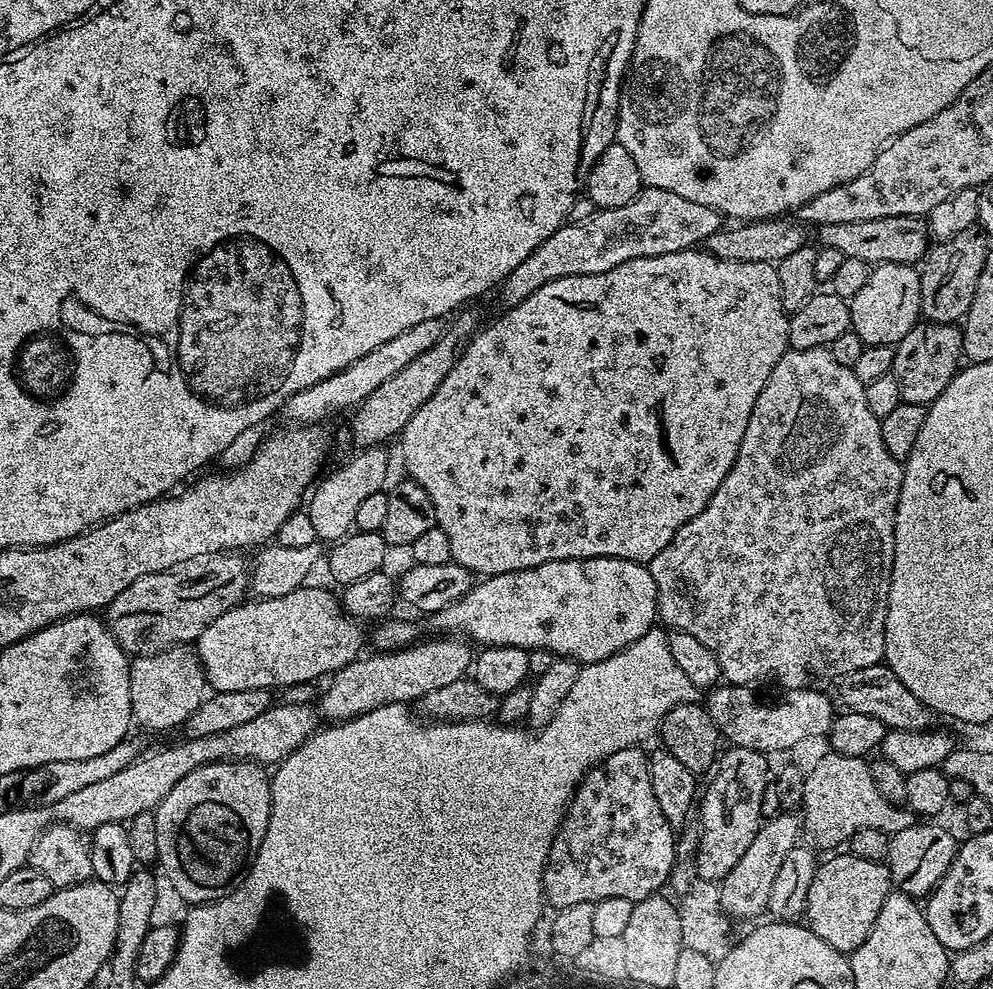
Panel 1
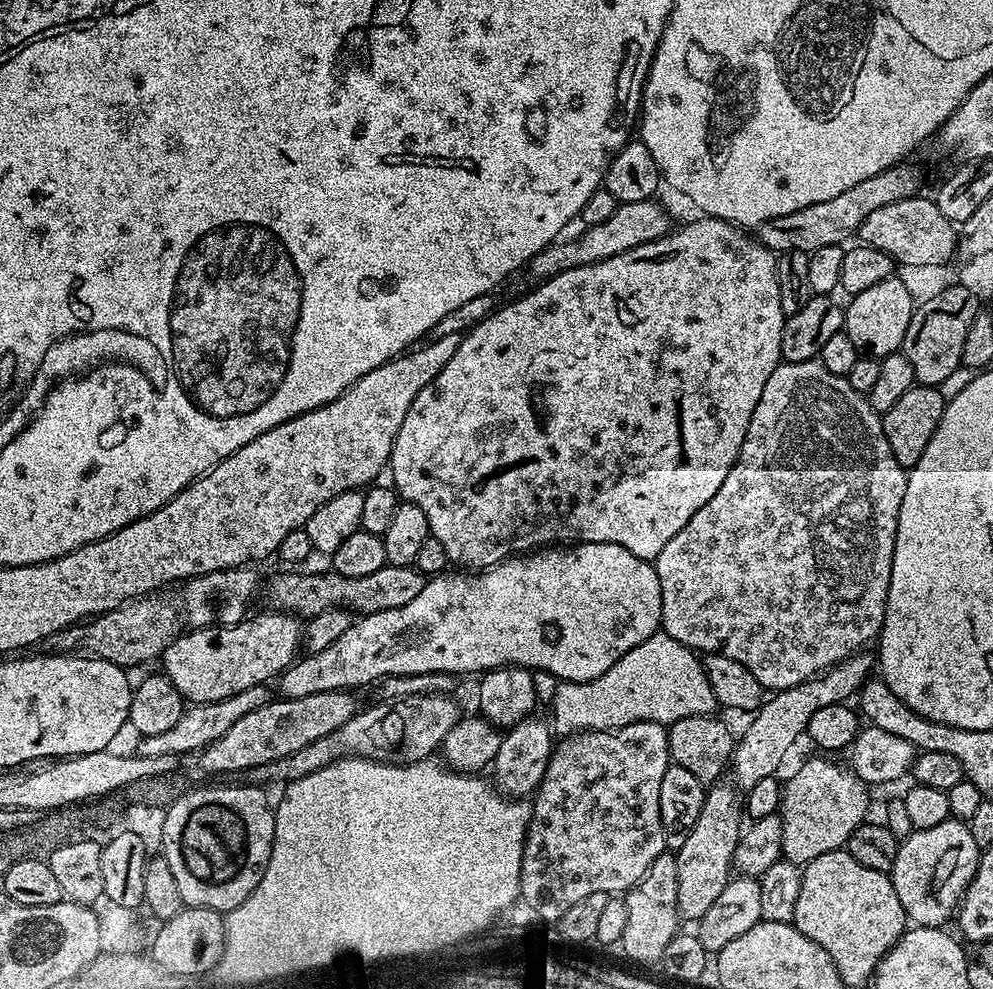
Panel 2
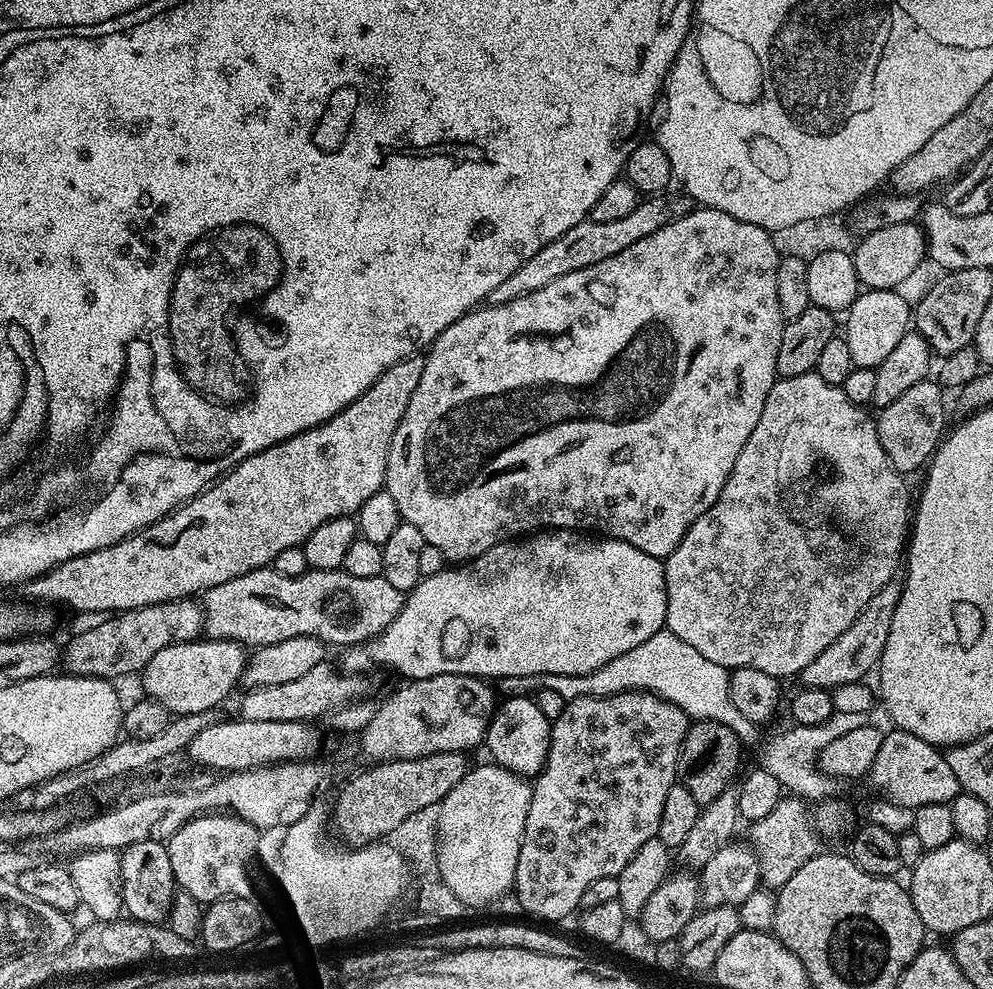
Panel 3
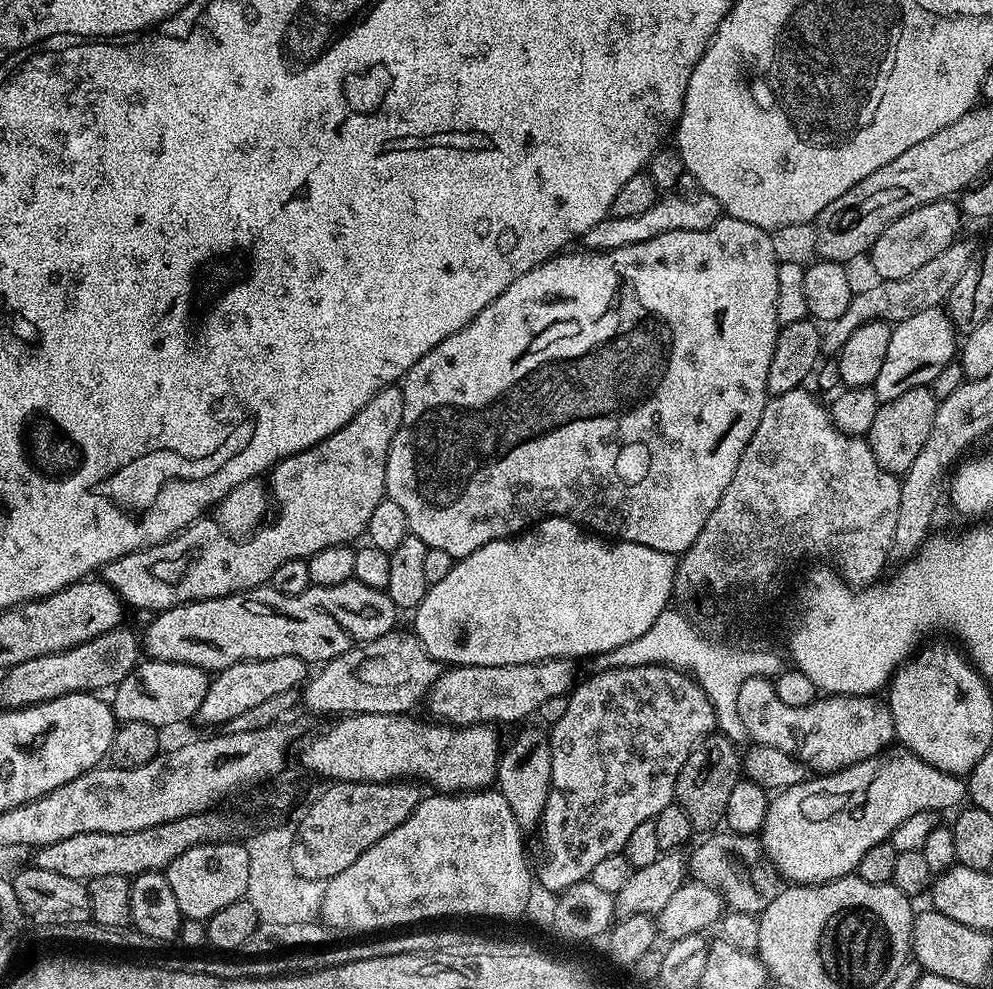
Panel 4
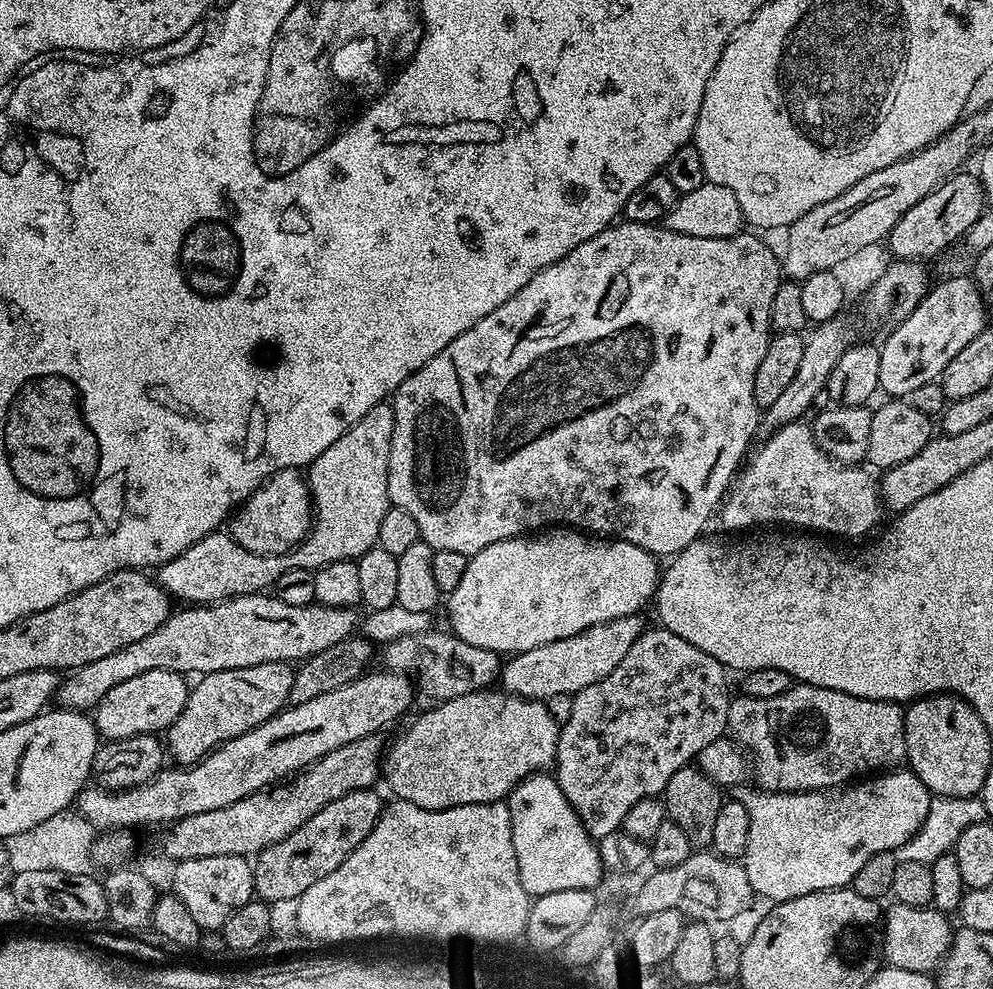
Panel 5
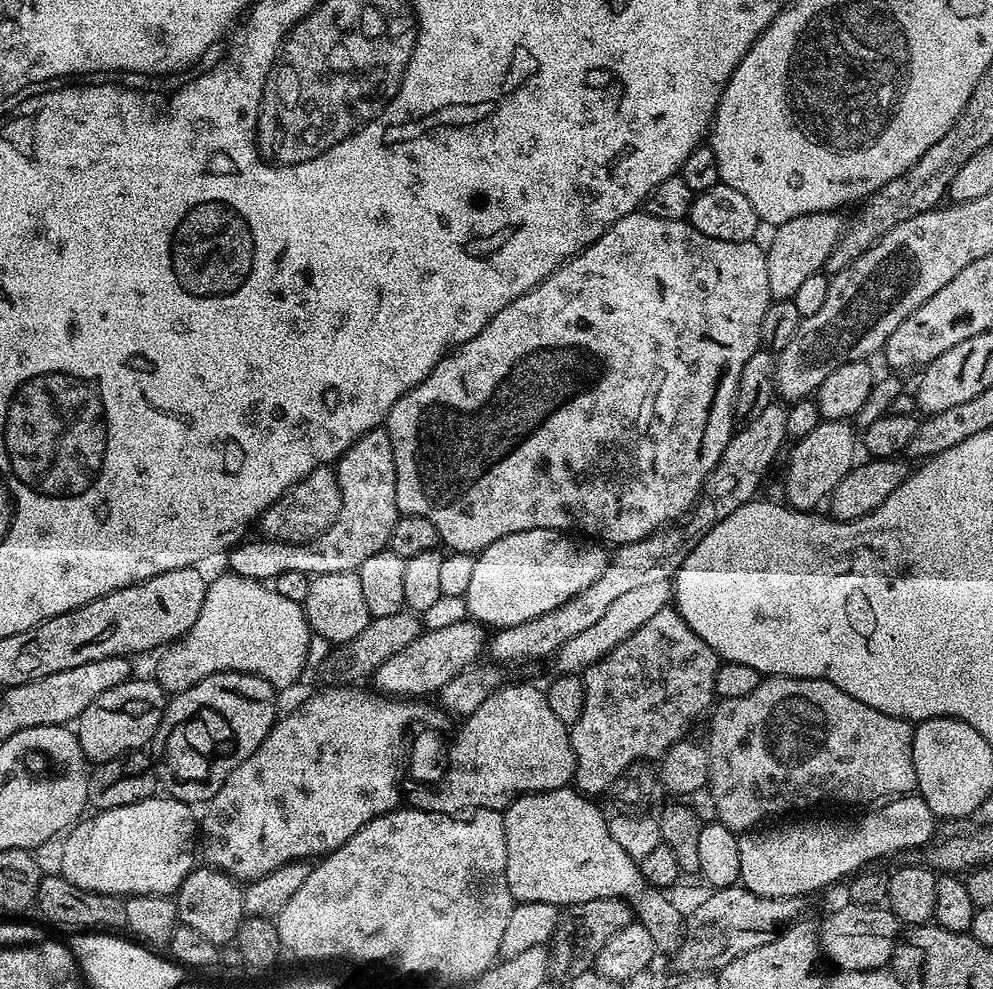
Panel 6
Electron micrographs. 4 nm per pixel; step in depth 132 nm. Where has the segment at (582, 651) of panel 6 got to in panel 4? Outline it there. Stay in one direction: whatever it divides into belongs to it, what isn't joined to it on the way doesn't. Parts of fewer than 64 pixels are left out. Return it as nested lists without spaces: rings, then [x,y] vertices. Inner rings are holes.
[[[543,660],[518,666],[452,666],[436,679],[426,697],[426,705],[437,721],[463,726],[466,724],[512,724],[528,715],[539,713],[542,702],[571,693],[577,683],[577,665],[571,660]]]

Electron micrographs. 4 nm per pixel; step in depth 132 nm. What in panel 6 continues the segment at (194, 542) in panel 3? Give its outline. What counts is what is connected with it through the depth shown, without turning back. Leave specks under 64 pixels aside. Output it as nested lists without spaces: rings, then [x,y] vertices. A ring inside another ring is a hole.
[[[383,427],[365,432],[335,461],[334,469],[341,488],[341,510],[338,518],[320,536],[308,543],[284,544],[241,542],[227,553],[227,567],[234,574],[271,582],[278,574],[298,570],[309,578],[322,574],[356,572],[373,554],[388,548],[390,530],[402,514],[396,509],[396,471],[394,446]]]

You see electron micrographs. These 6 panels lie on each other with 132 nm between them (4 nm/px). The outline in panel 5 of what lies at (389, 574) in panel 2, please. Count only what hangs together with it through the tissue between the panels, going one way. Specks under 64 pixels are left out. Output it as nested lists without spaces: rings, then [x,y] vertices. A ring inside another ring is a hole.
[[[271,594],[255,596],[234,596],[231,600],[222,600],[207,606],[184,606],[173,611],[172,615],[153,630],[146,638],[138,638],[138,642],[130,642],[130,646],[122,646],[122,650],[114,650],[114,654],[106,654],[104,658],[95,659],[82,668],[75,669],[67,679],[65,677],[57,688],[56,700],[61,707],[71,711],[87,711],[99,704],[102,697],[114,686],[129,678],[138,678],[138,674],[146,674],[146,670],[170,670],[181,674],[196,672],[207,674],[231,668],[245,668],[259,664],[278,664],[281,662],[303,662],[309,656],[318,654],[338,642],[347,640],[358,628],[355,607],[339,608],[313,602],[306,606],[286,606],[278,597]]]

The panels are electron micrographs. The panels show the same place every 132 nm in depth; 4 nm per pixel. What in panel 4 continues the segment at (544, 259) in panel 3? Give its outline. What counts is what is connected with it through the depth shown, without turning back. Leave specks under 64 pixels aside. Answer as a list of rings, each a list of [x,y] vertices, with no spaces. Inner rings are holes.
[[[699,190],[693,191],[693,196],[672,196],[676,194],[661,195],[645,210],[638,214],[638,218],[618,218],[609,215],[608,219],[598,222],[582,238],[585,249],[594,252],[609,252],[622,246],[634,246],[638,242],[650,242],[650,238],[658,238],[658,234],[670,234],[670,230],[706,230],[712,228],[722,215],[718,198]]]

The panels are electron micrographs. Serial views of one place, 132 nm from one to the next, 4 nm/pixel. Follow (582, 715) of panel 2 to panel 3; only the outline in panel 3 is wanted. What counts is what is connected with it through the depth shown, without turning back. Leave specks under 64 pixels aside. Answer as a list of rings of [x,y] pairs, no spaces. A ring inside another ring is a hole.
[[[662,630],[654,634],[654,638],[646,638],[642,646],[634,646],[634,650],[626,650],[622,658],[614,658],[614,662],[606,662],[598,670],[581,676],[559,676],[550,674],[543,677],[543,687],[558,690],[567,702],[579,696],[613,696],[619,692],[652,692],[678,706],[692,720],[713,720],[722,722],[738,734],[741,745],[748,746],[756,740],[758,725],[750,722],[734,706],[734,698],[730,698],[729,669],[718,666],[718,662],[710,662],[694,650],[687,642],[682,642],[678,634]]]

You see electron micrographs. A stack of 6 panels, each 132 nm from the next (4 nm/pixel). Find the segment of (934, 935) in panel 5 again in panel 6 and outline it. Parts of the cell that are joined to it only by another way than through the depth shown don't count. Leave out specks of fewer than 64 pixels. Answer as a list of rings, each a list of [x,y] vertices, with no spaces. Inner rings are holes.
[[[844,902],[837,912],[832,912],[824,921],[819,921],[818,937],[820,951],[842,972],[875,972],[891,965],[892,951],[902,935],[902,925],[892,909],[875,904]]]

